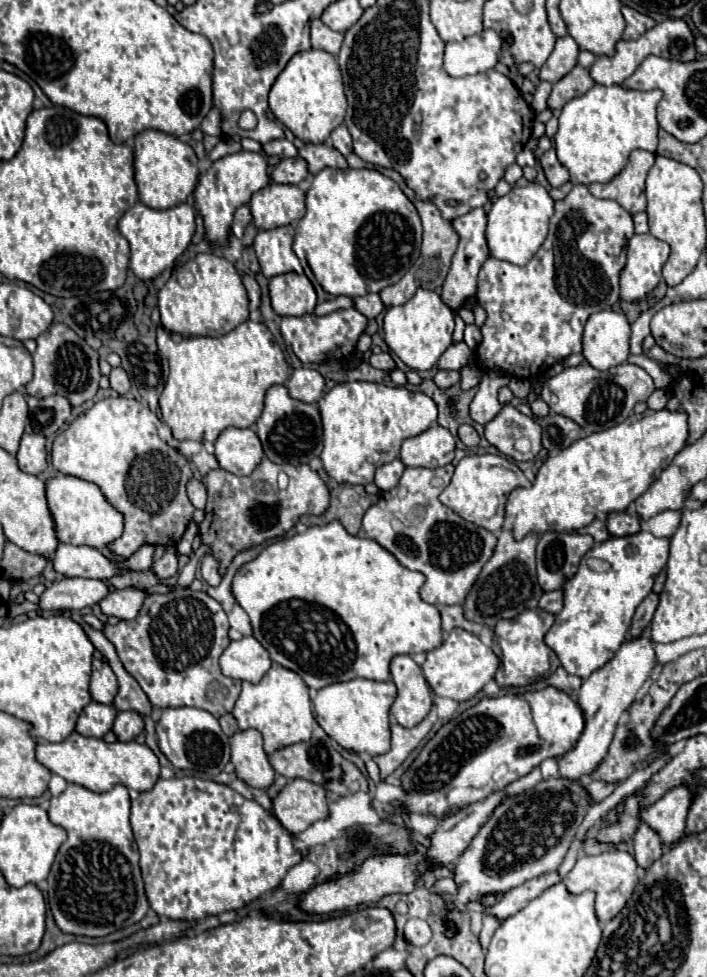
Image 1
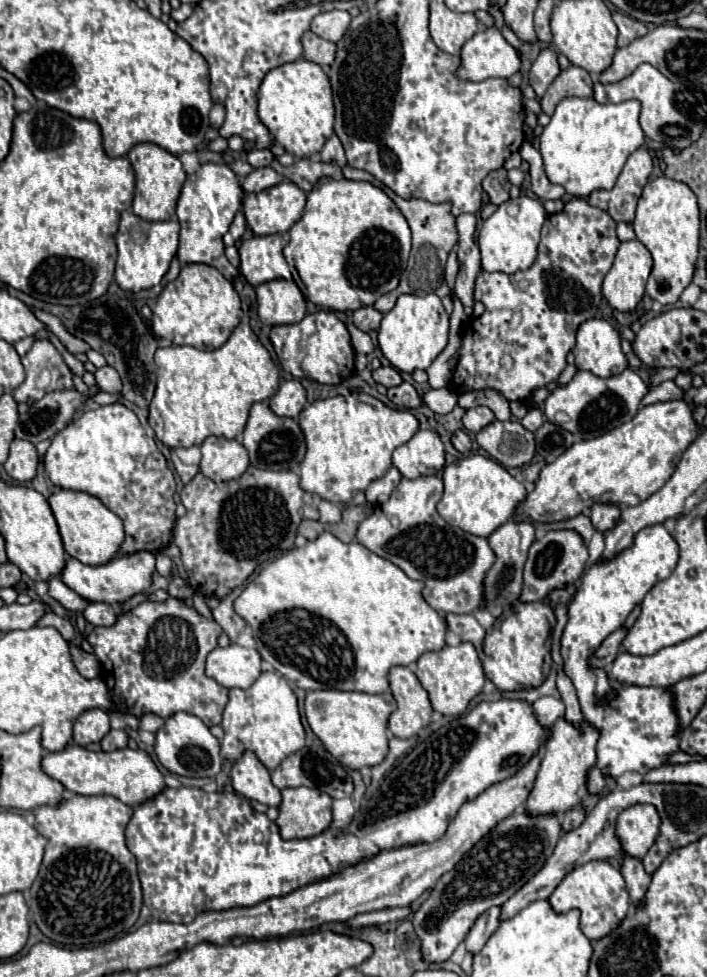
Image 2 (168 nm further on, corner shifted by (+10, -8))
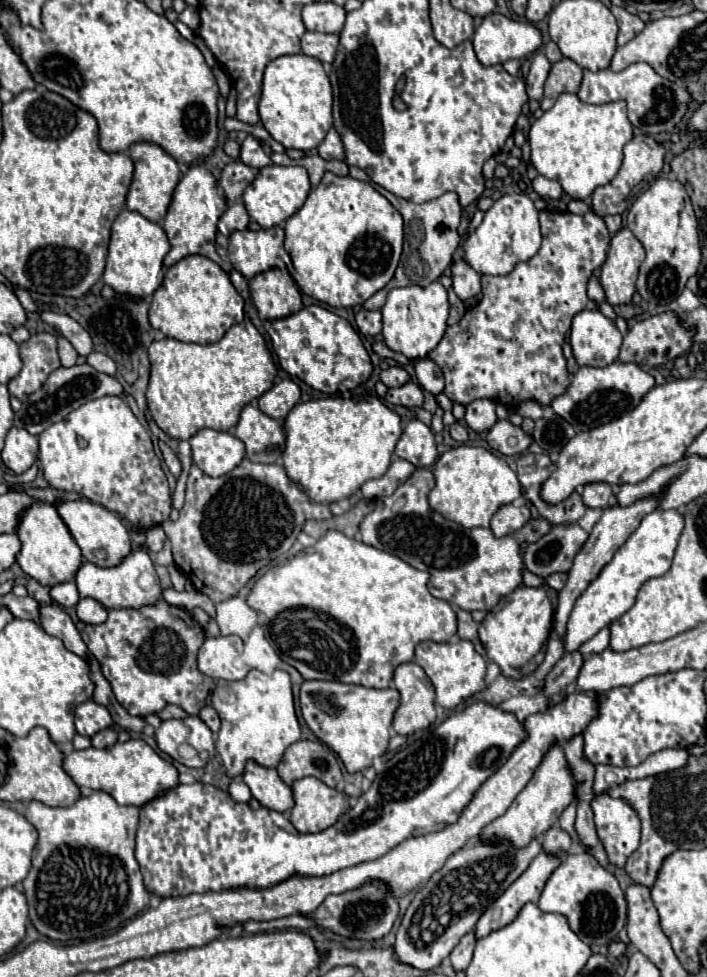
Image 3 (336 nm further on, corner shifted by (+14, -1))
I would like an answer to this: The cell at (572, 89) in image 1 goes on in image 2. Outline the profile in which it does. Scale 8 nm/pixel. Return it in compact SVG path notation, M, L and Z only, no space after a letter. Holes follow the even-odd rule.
M574 65L566 71L562 71L552 81L546 95L540 99L542 111L546 115L552 115L558 101L562 101L564 97L592 97L592 77L590 77L590 73L580 69L580 67L574 67Z

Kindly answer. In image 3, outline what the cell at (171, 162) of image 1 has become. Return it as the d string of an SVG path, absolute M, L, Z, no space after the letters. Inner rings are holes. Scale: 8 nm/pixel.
M138 142L138 144L130 146L128 154L134 162L134 178L132 178L128 196L126 196L126 208L142 214L150 222L160 224L166 216L168 204L172 200L172 192L180 180L180 168L178 168L176 160L170 154L166 154L158 144Z

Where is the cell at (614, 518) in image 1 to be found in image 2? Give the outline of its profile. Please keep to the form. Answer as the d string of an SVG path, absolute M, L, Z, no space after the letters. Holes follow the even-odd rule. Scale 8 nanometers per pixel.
M596 503L592 505L590 509L590 519L592 519L592 525L606 533L610 529L616 527L616 523L620 521L620 507L618 505L604 505L604 503Z

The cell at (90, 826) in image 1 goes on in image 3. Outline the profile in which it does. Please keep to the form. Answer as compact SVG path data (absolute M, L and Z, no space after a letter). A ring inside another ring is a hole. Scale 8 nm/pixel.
M106 792L82 796L68 808L50 808L42 802L30 802L26 806L24 816L38 830L40 838L32 854L32 868L22 884L28 898L30 922L40 934L60 942L102 938L148 906L150 892L142 882L140 866L134 858L138 812L136 806L120 806Z

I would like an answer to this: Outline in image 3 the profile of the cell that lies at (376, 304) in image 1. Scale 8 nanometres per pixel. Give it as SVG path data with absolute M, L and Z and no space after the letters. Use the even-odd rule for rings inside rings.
M360 308L356 312L356 324L364 336L376 336L382 330L382 314L378 310L370 312L370 310Z

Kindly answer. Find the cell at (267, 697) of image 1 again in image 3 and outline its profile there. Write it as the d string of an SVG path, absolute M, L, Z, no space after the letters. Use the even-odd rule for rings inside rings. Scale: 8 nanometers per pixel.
M250 670L246 678L238 682L218 680L212 692L212 706L222 720L222 728L216 740L216 752L222 758L228 778L242 776L248 760L254 760L256 764L266 768L276 768L286 748L300 740L290 676L284 670L274 670L270 674Z

